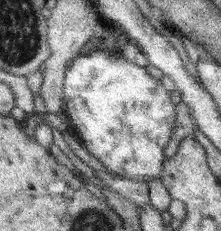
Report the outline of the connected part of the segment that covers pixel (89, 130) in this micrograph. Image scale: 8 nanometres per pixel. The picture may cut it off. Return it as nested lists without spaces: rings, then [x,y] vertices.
[[[98,50],[90,55],[80,56],[74,60],[67,72],[65,82],[66,112],[72,119],[74,131],[81,143],[94,157],[120,177],[148,182],[150,178],[162,180],[168,145],[174,138],[178,122],[177,103],[174,93],[168,91],[161,80],[148,72],[149,68],[138,66],[125,55],[112,56],[108,50]]]

